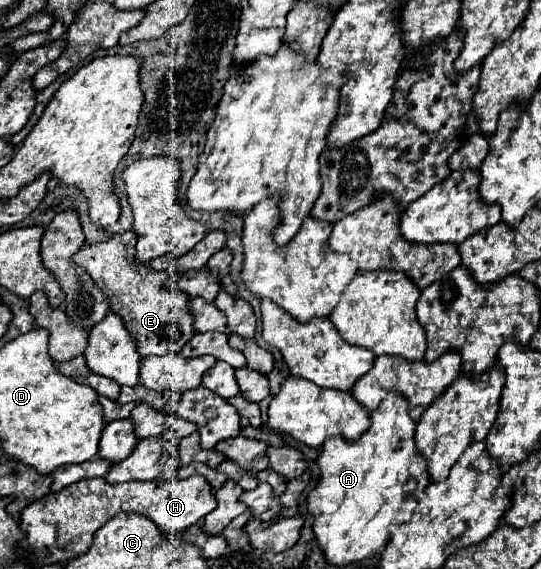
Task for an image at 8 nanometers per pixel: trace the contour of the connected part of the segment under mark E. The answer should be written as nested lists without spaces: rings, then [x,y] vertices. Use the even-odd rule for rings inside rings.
[[[133,231],[113,235],[109,241],[81,247],[81,251],[73,255],[73,263],[89,271],[95,285],[107,297],[111,311],[123,319],[143,359],[153,355],[167,355],[169,351],[181,351],[183,345],[195,335],[187,309],[189,299],[181,291],[167,291],[163,287],[169,279],[177,281],[179,275],[171,271],[153,271],[151,267],[137,263],[133,259],[135,241],[137,235]]]

